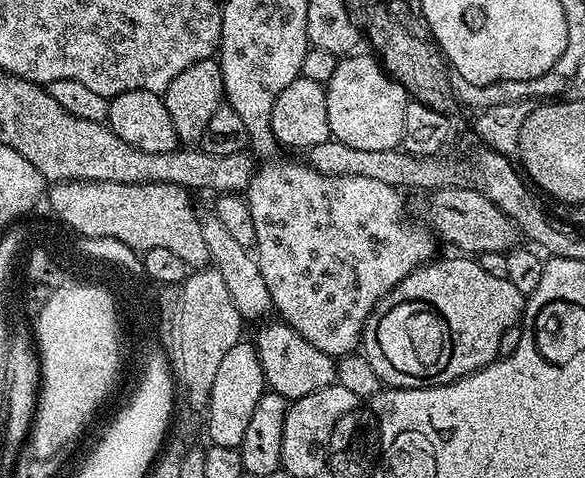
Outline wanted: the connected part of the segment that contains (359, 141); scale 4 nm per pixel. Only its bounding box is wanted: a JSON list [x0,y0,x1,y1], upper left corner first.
[326,54,410,150]

